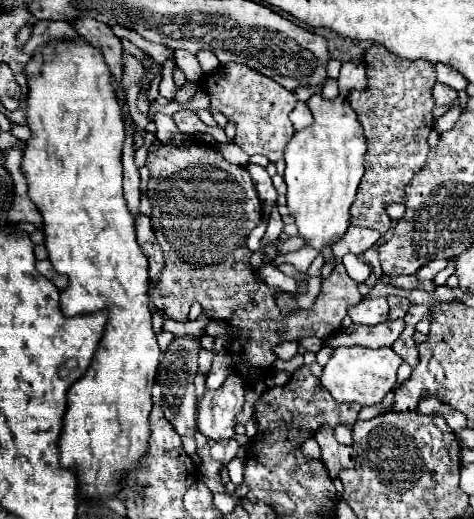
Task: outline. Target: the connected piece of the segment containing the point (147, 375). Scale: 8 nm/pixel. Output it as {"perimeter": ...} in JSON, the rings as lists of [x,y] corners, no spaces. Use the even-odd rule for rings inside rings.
{"perimeter":[[[56,42],[56,46],[44,46],[40,54],[30,58],[26,74],[26,124],[32,136],[26,140],[20,170],[26,176],[30,198],[44,218],[48,258],[56,272],[70,278],[70,286],[60,294],[62,312],[72,316],[108,310],[108,324],[92,364],[68,390],[68,410],[60,436],[60,466],[76,468],[80,490],[98,502],[94,496],[114,496],[120,490],[120,478],[136,468],[148,450],[150,392],[160,360],[148,302],[148,258],[144,258],[136,242],[134,218],[122,198],[124,120],[102,50],[90,42]]]}

